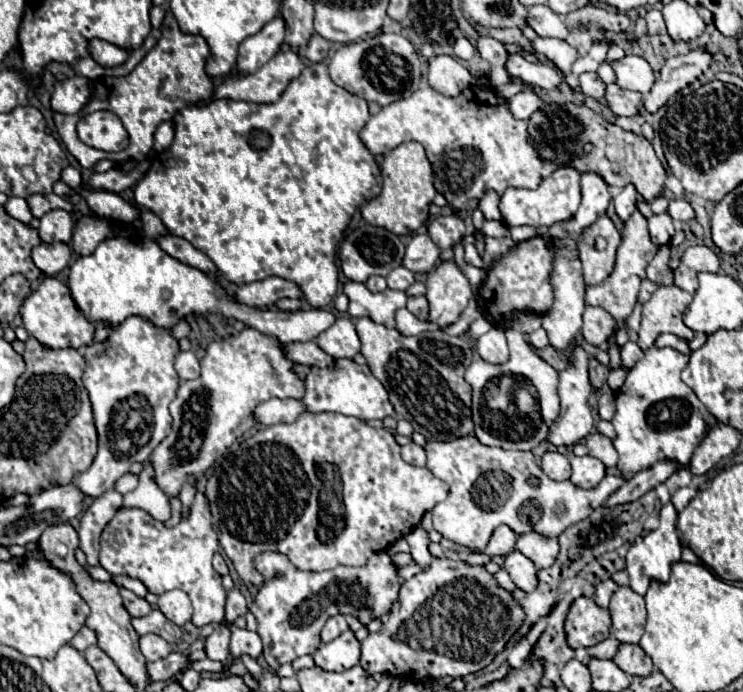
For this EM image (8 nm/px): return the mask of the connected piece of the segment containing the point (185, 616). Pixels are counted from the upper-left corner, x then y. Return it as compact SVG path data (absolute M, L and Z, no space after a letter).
M171 590L171 592L161 594L157 606L165 614L165 618L171 620L177 626L183 626L185 622L189 622L191 620L191 614L193 614L191 600L181 590Z

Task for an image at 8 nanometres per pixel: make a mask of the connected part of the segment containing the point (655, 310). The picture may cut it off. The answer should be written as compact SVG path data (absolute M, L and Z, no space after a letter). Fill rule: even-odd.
M661 286L651 298L643 304L641 312L641 330L639 330L639 348L647 350L653 346L659 334L671 332L687 342L695 338L695 334L683 324L683 312L691 304L693 296L677 286Z

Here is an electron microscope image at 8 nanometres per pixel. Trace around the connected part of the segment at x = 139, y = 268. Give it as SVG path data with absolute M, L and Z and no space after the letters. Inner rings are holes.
M109 238L91 256L77 258L69 272L69 290L79 312L93 324L117 328L129 316L141 316L157 328L173 328L189 314L221 314L227 320L241 320L245 326L277 336L281 342L309 342L333 326L335 318L325 310L261 310L237 302L225 288L197 268L189 268L165 254L153 240Z

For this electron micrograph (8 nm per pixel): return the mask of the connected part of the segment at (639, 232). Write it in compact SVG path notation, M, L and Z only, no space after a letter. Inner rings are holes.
M635 210L629 216L629 220L623 224L623 244L617 250L617 264L615 264L609 280L605 280L605 284L597 284L593 288L587 288L587 294L585 294L585 302L589 306L599 306L615 318L615 330L619 330L625 324L625 320L629 318L629 314L637 302L639 284L645 278L645 268L659 250L661 250L661 246L655 244L649 236L645 216L639 210Z

